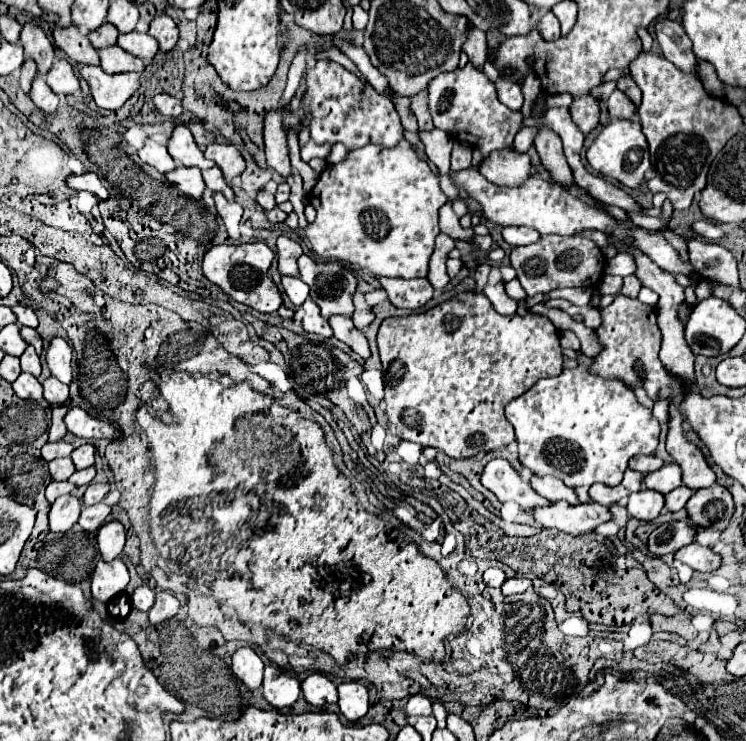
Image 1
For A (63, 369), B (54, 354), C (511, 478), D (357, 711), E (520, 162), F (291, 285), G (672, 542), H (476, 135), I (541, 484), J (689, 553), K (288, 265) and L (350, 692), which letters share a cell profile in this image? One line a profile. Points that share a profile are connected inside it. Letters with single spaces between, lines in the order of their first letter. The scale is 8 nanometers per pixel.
A B
C
D L
E
F
G
H
I
J
K

